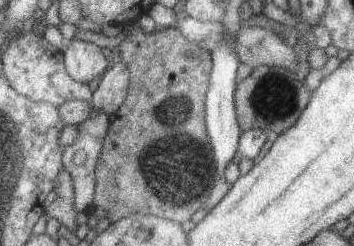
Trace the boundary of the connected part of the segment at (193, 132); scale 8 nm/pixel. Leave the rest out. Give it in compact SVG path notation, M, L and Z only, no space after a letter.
M129 21L125 23L124 29L130 30L129 37L127 36L118 46L116 53L118 62L129 68L129 91L123 104L113 114L109 129L103 140L102 154L99 156L95 166L95 175L97 176L95 178L95 195L89 212L96 214L98 220L108 218L112 223L128 215L140 213L143 215L156 215L157 217L164 217L165 219L184 224L187 220L191 220L192 214L196 210L202 208L206 199L210 196L211 188L214 188L214 185L220 181L205 119L206 93L209 89L210 73L213 65L211 50L202 49L198 44L190 42L178 29L172 27L157 28L152 34L146 34L140 28L140 25Z

